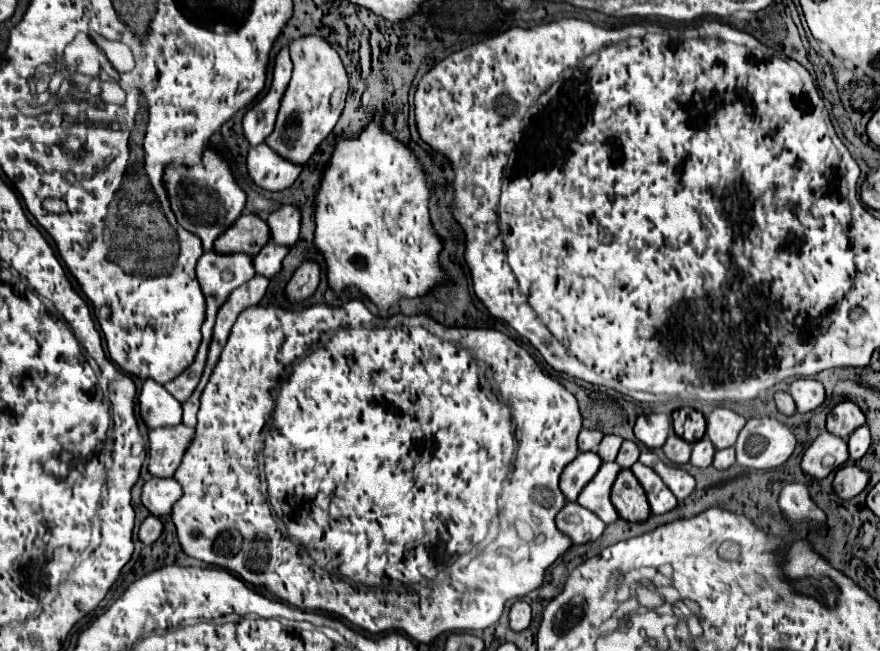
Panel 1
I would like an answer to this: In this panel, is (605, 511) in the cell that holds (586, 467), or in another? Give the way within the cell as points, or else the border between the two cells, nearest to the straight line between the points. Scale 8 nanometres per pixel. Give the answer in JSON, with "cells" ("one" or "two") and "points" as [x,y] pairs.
{"cells":"two","points":[[576,501],[580,492],[594,478],[603,463]]}

